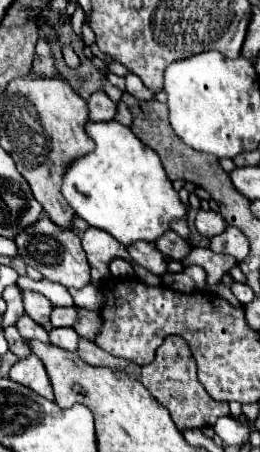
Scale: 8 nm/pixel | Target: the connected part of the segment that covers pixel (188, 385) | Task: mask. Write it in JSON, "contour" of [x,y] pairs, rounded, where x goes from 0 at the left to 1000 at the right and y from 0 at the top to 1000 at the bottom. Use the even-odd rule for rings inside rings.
{"contour":[[[646,746],[615,772],[600,777],[600,790],[577,808],[523,808],[508,799],[477,799],[477,794],[446,794],[438,785],[392,777],[385,768],[369,768],[354,754],[338,750],[308,750],[300,759],[300,785],[346,803],[346,808],[377,808],[377,812],[423,812],[423,816],[477,816],[492,821],[500,830],[515,830],[638,905],[646,905],[662,931],[677,936],[677,945],[692,954],[723,949],[723,945],[815,945],[831,936],[838,923],[862,923],[862,918],[885,918],[885,905],[877,905],[877,892],[838,892],[823,887],[792,865],[785,856],[762,847],[754,838],[754,803],[746,803],[746,790],[723,772],[723,763],[708,759],[700,746]]]}

